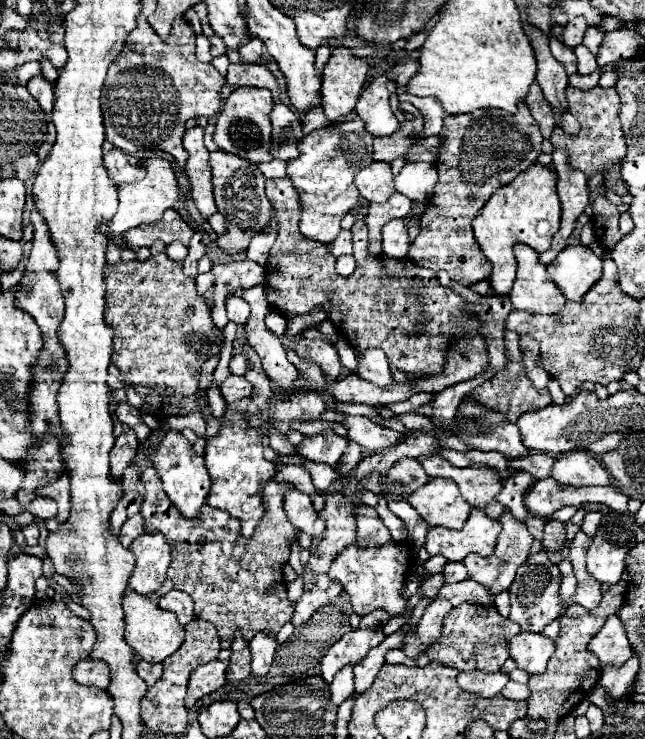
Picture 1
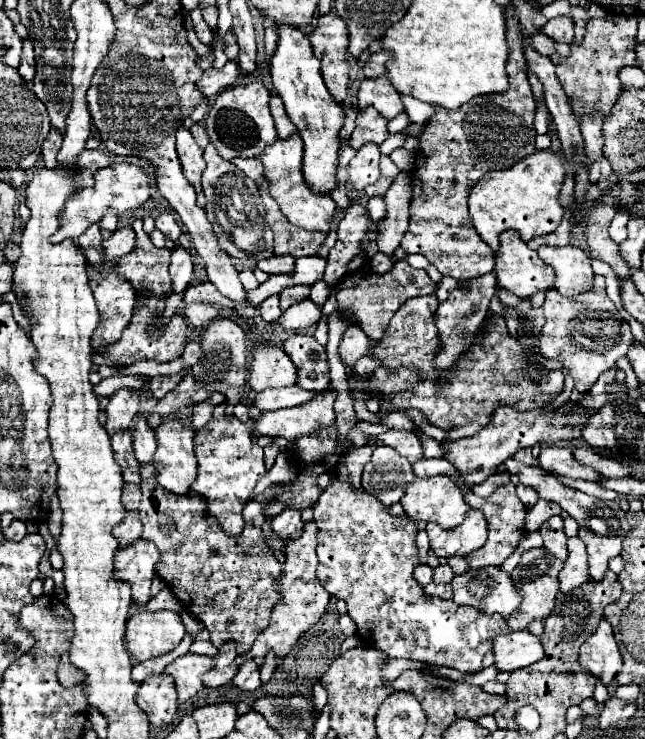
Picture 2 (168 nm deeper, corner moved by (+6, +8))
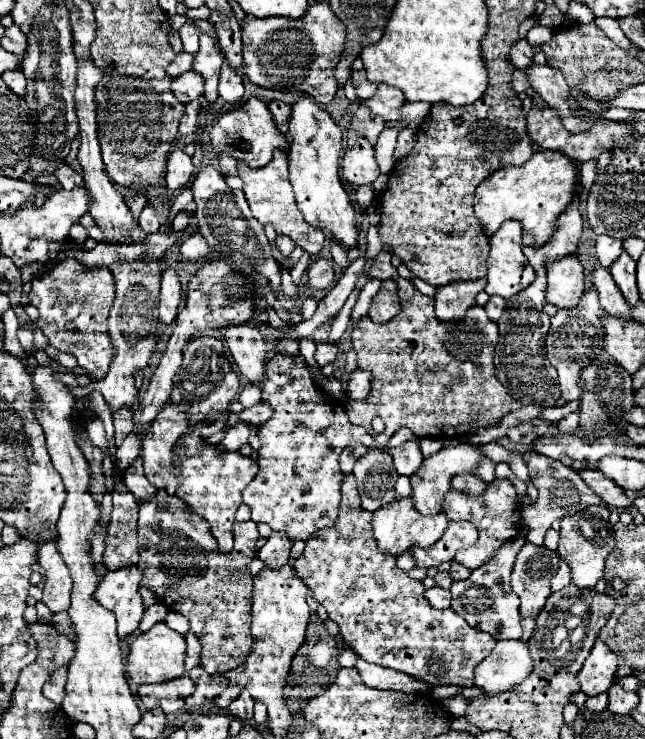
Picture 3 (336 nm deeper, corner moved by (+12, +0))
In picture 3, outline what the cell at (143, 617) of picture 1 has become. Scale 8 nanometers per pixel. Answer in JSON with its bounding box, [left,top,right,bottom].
[128,621,186,685]

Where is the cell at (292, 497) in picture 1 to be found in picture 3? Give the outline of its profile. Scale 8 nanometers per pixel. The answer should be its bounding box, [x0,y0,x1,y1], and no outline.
[258,531,292,569]

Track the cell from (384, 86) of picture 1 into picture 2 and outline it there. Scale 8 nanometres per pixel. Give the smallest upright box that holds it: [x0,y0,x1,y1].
[358,75,404,119]

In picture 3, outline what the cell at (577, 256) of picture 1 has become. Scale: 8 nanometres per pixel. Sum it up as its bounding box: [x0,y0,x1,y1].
[546,255,586,309]

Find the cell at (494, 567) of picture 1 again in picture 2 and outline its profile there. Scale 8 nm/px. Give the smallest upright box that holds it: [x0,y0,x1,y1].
[464,481,526,569]

